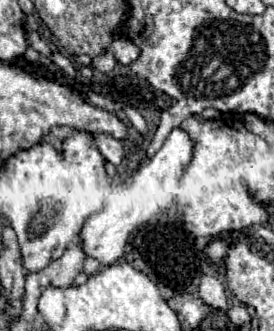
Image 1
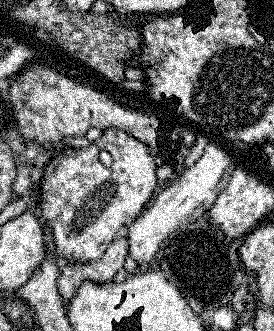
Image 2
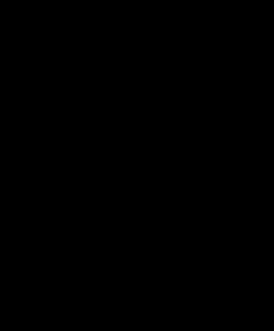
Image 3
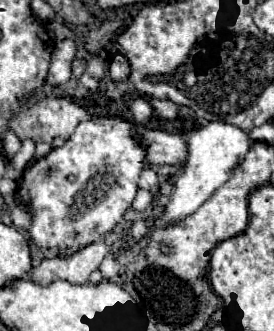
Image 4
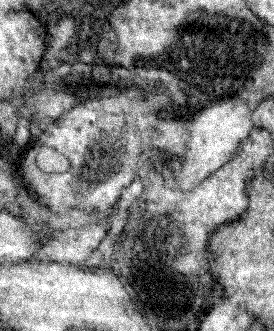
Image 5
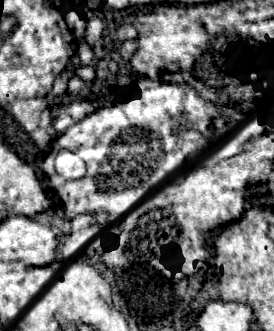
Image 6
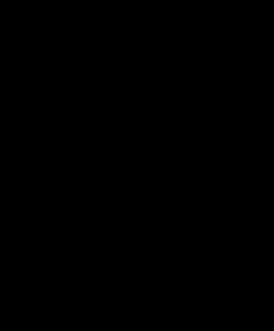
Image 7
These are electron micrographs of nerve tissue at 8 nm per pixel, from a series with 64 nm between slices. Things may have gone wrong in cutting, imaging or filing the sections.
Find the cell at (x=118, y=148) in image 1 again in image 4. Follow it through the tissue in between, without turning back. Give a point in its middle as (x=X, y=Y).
(x=149, y=178)

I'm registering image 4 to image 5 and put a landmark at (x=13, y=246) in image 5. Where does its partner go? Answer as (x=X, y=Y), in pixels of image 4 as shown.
(x=17, y=259)

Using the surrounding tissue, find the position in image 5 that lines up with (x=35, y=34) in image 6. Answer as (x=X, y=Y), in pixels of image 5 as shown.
(x=6, y=32)

